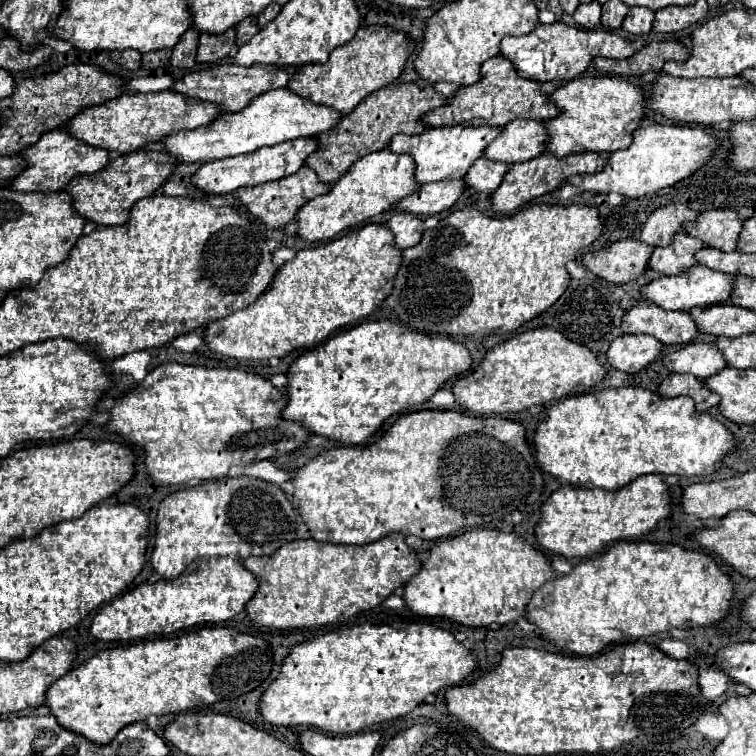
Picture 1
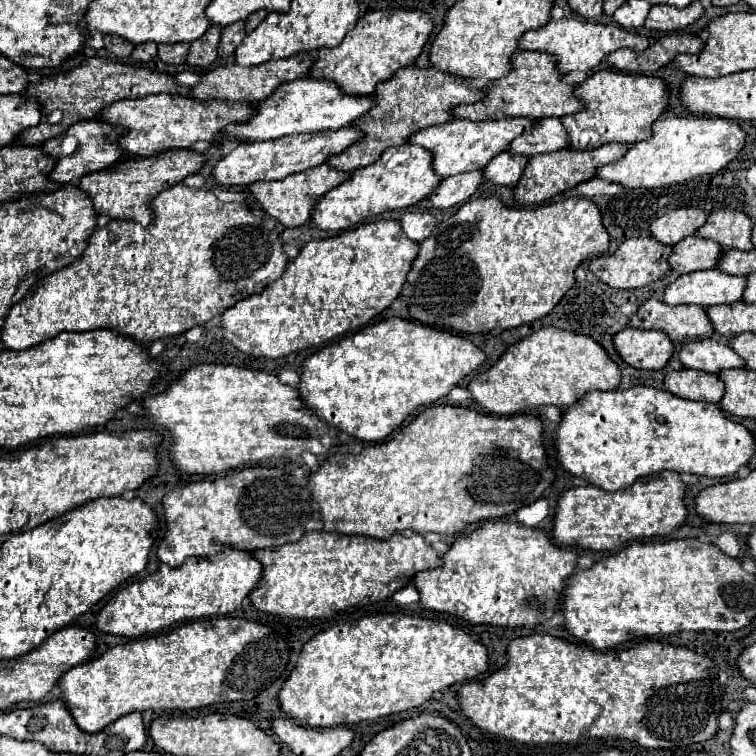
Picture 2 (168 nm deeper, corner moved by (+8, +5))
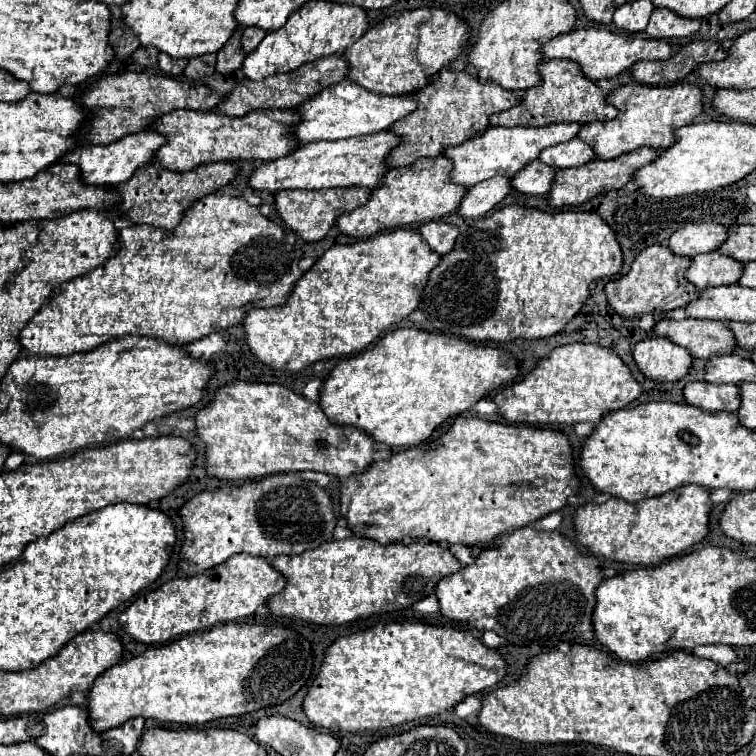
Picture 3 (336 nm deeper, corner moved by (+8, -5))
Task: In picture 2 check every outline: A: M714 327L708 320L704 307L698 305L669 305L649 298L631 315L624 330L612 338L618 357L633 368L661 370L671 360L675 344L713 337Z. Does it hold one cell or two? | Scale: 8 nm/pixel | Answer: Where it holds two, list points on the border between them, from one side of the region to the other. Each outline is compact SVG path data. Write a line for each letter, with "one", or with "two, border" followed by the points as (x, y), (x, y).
A: two, border (627, 327), (660, 329), (674, 344)

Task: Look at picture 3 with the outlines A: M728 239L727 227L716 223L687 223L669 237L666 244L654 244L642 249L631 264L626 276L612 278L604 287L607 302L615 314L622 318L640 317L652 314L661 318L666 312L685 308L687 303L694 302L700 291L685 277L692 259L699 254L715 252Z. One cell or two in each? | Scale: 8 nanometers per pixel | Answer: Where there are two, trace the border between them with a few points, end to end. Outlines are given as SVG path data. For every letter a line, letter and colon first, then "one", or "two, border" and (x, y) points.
A: two, border (666, 243), (673, 253), (685, 255), (691, 259)

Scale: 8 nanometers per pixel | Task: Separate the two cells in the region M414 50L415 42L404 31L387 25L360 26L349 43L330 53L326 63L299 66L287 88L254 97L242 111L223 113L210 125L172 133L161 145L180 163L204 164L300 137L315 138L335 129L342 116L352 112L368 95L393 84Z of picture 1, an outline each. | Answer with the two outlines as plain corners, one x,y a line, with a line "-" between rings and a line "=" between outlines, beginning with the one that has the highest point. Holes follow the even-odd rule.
387,25
360,26
349,43
330,53
326,63
299,66
287,88
314,103
337,109
342,116
347,115
368,95
393,84
414,50
415,42
404,31
=
280,88
254,97
251,104
240,112
223,113
210,125
172,133
172,136
164,139
161,145
180,163
204,164
225,157
256,152
256,149
300,137
315,138
335,129
337,122
341,119
342,113
339,113
337,109
314,103
288,88

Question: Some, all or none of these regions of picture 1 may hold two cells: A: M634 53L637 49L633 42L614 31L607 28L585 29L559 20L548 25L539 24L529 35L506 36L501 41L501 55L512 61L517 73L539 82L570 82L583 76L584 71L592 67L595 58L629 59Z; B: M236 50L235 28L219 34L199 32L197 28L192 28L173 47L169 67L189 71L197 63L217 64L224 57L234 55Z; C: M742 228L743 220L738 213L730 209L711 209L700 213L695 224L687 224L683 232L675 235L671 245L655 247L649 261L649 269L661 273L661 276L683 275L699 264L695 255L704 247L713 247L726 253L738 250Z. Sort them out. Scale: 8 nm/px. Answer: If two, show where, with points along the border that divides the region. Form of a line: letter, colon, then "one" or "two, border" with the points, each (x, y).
A: one
B: two, border (199, 32), (195, 53), (195, 60), (197, 62)
C: two, border (684, 231), (699, 238), (707, 246)

